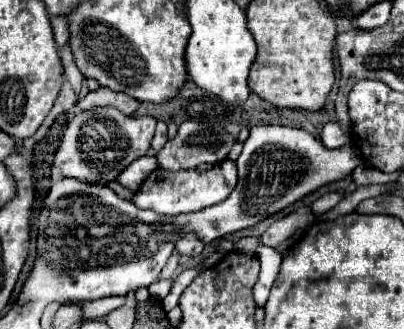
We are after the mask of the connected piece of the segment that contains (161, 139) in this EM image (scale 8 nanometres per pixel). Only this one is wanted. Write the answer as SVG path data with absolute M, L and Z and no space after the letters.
M157 122L157 130L155 130L155 138L153 138L153 150L159 152L167 142L167 124L165 122Z

